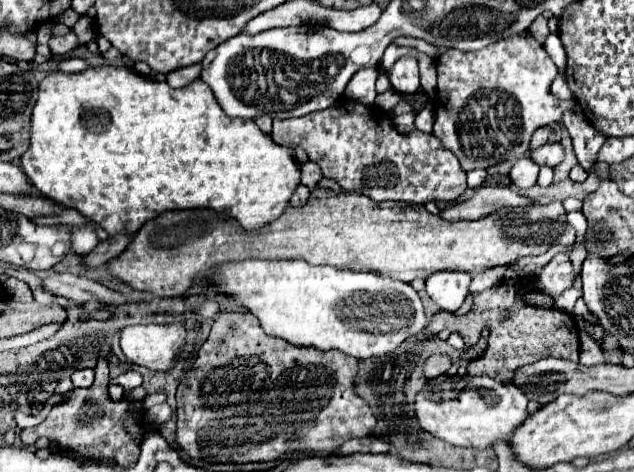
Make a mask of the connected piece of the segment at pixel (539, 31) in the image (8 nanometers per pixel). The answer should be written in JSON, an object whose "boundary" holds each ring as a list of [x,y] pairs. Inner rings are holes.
{"boundary":[[[537,18],[537,20],[533,20],[533,24],[529,26],[529,32],[531,32],[531,36],[535,38],[535,40],[539,40],[539,42],[543,42],[545,40],[545,36],[549,34],[549,28],[547,28],[547,18]]]}

